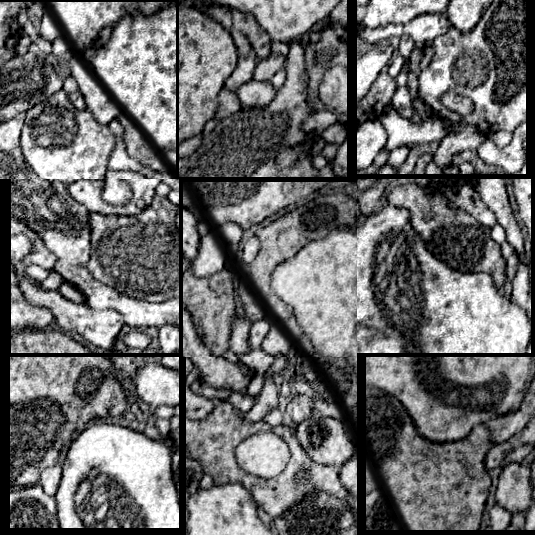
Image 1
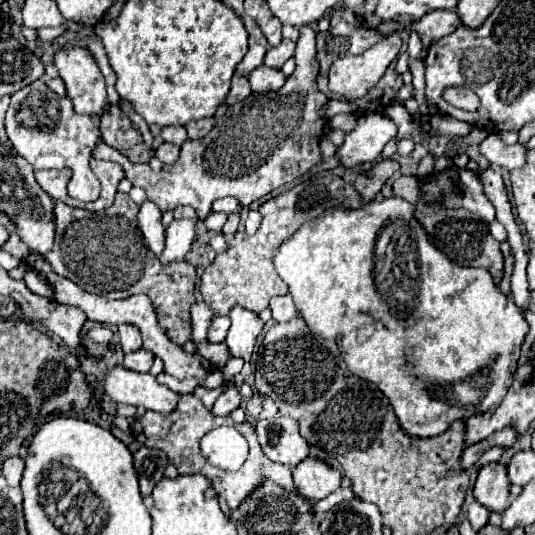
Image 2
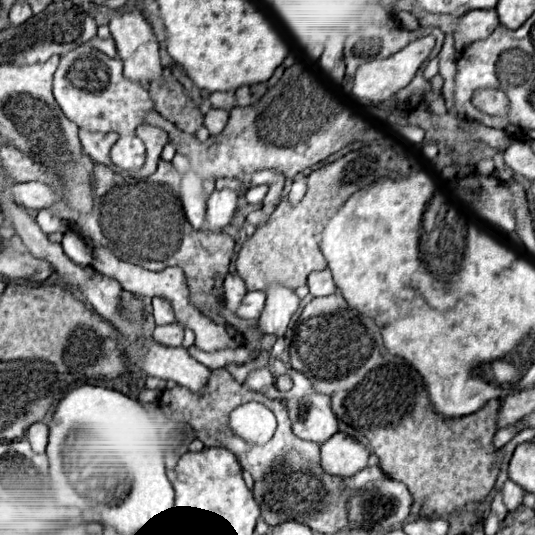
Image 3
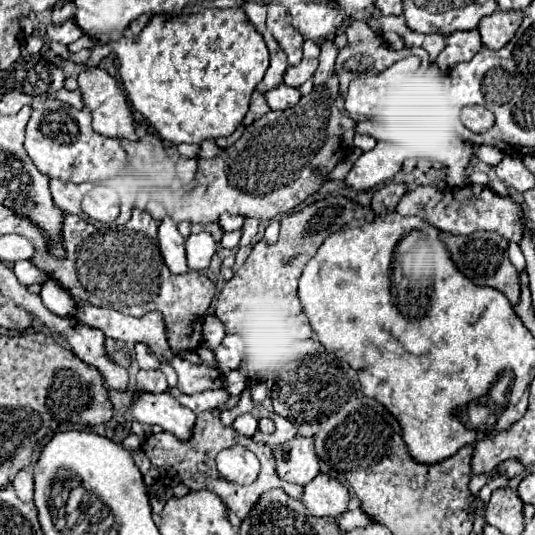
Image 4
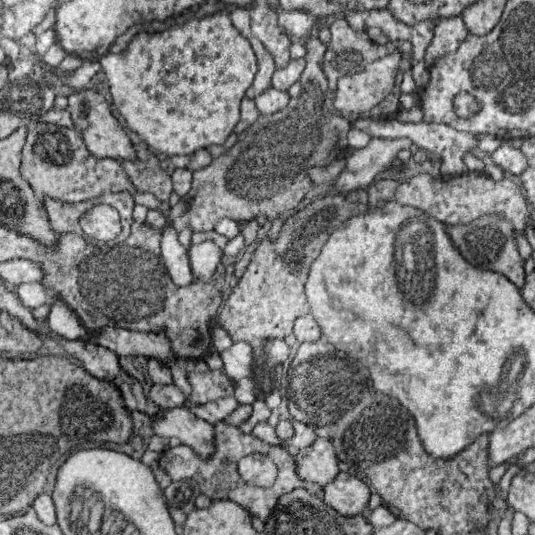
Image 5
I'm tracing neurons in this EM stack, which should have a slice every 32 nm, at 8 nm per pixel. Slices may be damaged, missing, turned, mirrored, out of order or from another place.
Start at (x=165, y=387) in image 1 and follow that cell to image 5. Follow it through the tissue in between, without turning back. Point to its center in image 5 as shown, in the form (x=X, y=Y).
(x=197, y=435)

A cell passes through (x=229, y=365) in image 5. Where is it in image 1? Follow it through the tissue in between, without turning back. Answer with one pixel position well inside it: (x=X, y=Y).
(x=259, y=330)

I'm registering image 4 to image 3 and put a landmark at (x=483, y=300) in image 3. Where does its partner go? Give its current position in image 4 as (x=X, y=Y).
(x=456, y=345)

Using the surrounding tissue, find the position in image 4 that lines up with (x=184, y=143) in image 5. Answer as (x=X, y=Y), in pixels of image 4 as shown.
(x=191, y=133)

